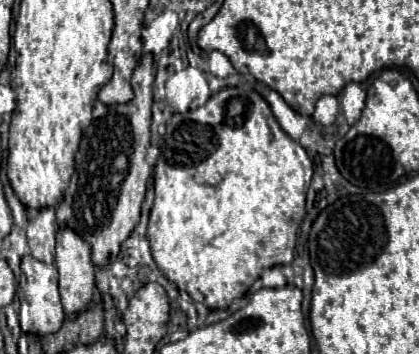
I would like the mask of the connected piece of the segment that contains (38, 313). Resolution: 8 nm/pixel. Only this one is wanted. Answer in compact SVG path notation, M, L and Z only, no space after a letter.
M27 255L27 257L21 259L21 269L23 269L23 277L25 277L25 285L23 285L23 291L19 295L19 301L21 301L21 311L19 311L21 331L23 333L35 333L39 337L45 337L47 333L55 333L55 329L59 329L59 325L63 325L63 321L65 321L63 307L61 307L61 301L59 301L55 265L41 263L41 261L33 259L31 255Z

